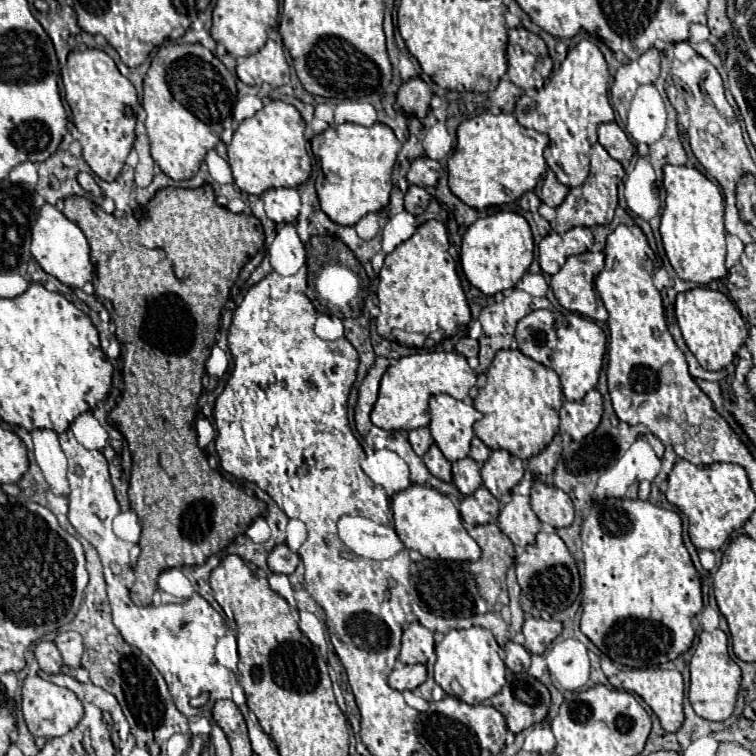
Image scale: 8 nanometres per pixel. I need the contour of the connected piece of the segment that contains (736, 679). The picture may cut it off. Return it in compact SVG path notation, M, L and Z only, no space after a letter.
M720 629L712 633L706 631L700 633L698 647L690 661L690 691L688 691L688 699L696 715L708 721L726 721L734 713L740 683L742 683L742 671L728 653L726 633Z

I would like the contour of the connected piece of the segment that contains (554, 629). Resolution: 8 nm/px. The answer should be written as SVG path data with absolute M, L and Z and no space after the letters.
M530 617L524 621L522 633L526 637L524 647L534 655L542 655L546 651L546 647L562 633L562 623Z

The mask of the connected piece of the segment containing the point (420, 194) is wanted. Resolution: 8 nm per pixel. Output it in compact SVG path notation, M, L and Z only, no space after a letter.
M410 185L410 189L406 191L406 197L404 197L404 209L412 215L420 215L426 211L430 203L430 195L426 193L426 189L418 187L418 185Z

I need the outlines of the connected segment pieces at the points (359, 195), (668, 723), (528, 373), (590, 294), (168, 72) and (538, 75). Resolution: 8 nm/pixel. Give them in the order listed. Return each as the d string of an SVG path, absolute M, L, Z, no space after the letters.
M356 123L330 125L324 133L312 139L312 149L318 149L320 169L324 179L316 181L316 191L322 211L340 225L354 225L360 217L376 213L388 205L392 189L392 167L400 151L400 141L384 123L362 127Z
M630 669L620 671L614 677L608 677L610 683L618 689L624 689L628 693L640 695L650 709L660 719L660 725L668 733L676 733L684 723L684 679L680 671L664 671L664 669Z
M516 349L498 351L486 373L486 385L474 399L474 407L484 415L476 421L474 433L490 449L506 449L526 461L548 447L560 431L558 411L562 399L562 385L552 369L542 367Z
M582 253L572 255L562 265L562 269L552 275L550 287L558 303L578 315L590 317L594 321L606 321L608 311L602 301L596 299L594 279L604 267L604 253Z
M198 43L160 47L144 77L144 99L142 99L142 107L148 115L146 133L150 139L150 153L154 163L174 181L192 179L198 173L206 153L220 143L224 121L232 119L234 101L236 101L236 79L222 65L222 61L214 57L212 51L204 49Z
M524 27L510 29L508 33L508 77L514 85L528 89L540 89L552 71L552 59L546 43L526 31Z

